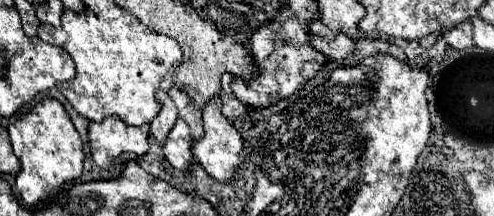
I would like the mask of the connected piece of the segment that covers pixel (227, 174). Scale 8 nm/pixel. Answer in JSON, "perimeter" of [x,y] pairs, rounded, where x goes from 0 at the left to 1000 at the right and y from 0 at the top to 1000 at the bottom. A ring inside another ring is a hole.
{"perimeter":[[[445,449],[425,458],[409,514],[413,542],[413,644],[389,662],[389,699],[393,727],[401,736],[401,755],[417,782],[421,810],[429,810],[433,829],[449,838],[449,847],[466,847],[478,829],[482,773],[486,773],[486,708],[490,708],[490,634],[482,616],[482,597],[449,532],[449,477]]]}

